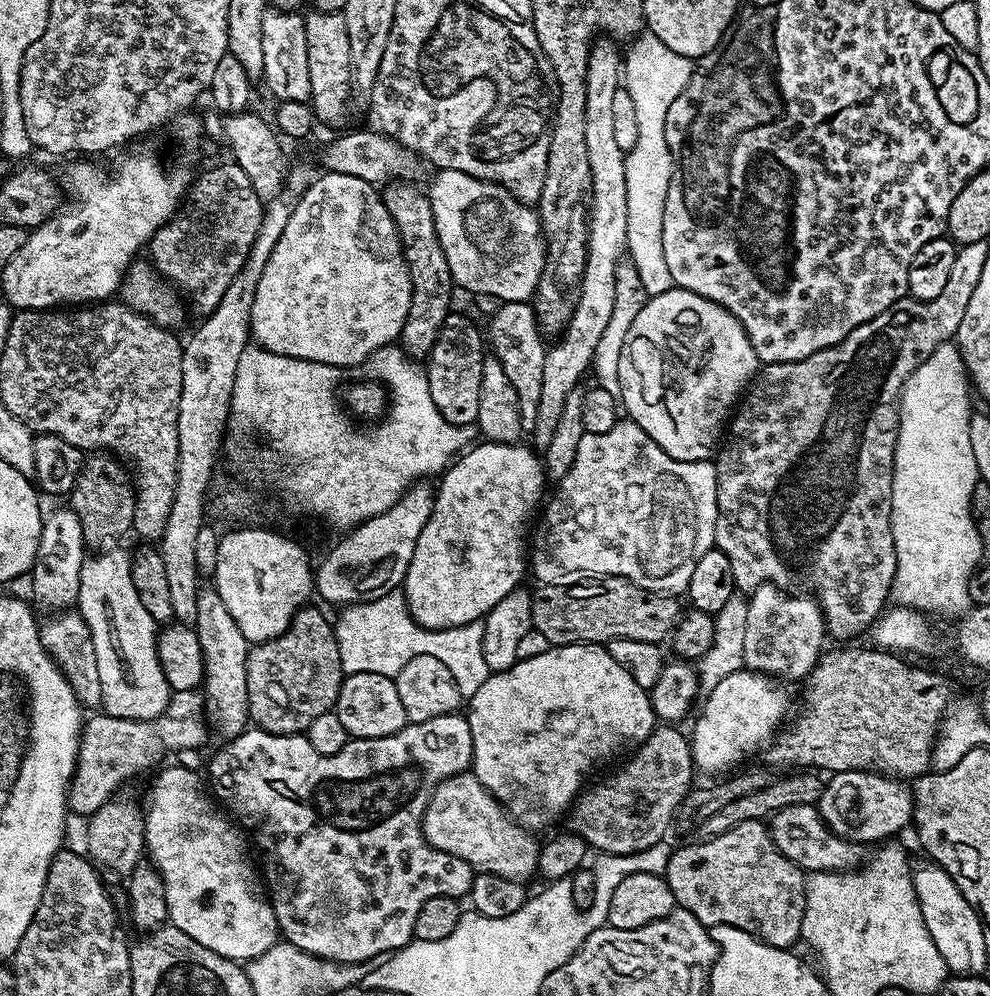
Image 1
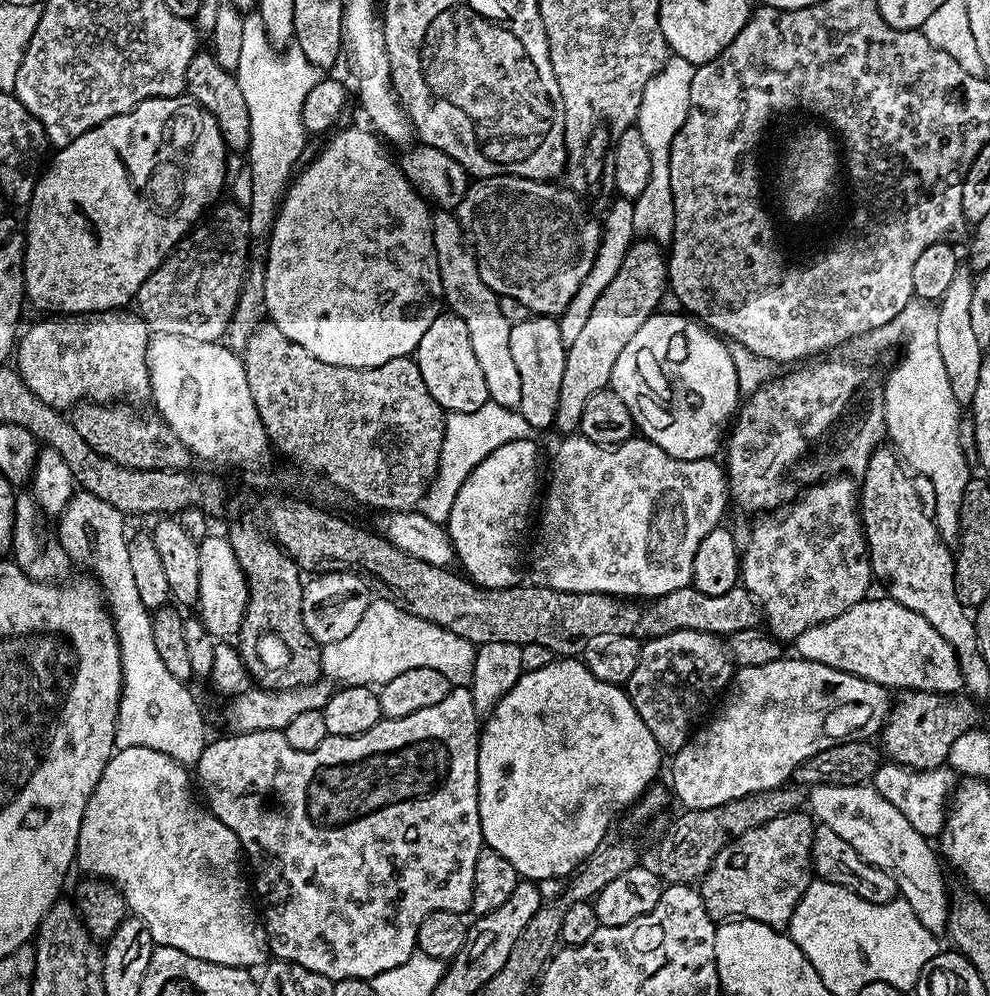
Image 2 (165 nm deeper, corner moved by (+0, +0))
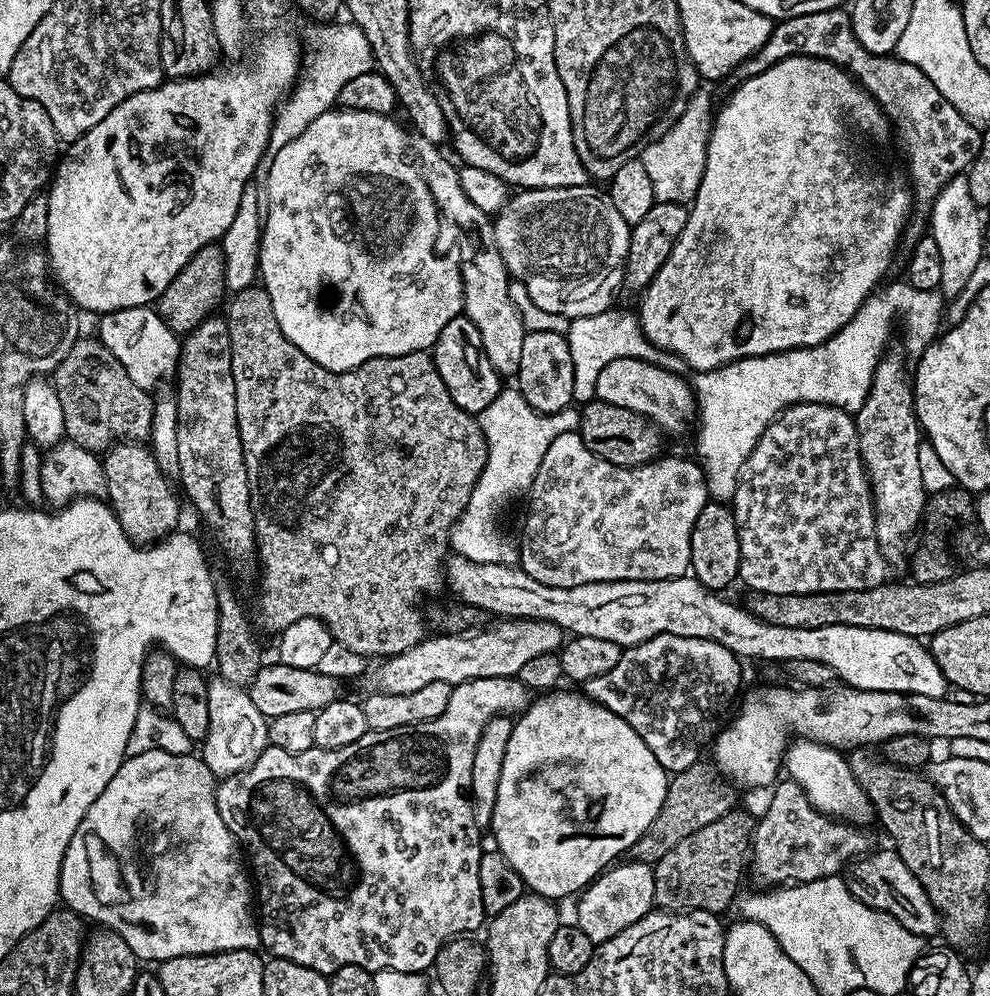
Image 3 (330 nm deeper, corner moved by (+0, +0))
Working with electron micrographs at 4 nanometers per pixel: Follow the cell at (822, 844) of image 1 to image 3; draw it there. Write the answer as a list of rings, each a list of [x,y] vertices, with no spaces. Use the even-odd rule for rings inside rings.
[[[891,847],[876,851],[869,851],[860,859],[852,861],[843,873],[842,879],[848,885],[850,894],[854,894],[858,902],[890,914],[914,935],[921,938],[935,937],[940,927],[939,915],[926,890],[922,890],[918,878],[910,874],[910,866],[906,866],[906,862],[902,862],[902,858]]]

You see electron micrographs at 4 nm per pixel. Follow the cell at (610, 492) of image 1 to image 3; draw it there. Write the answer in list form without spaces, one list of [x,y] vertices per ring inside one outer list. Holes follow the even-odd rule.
[[[579,431],[558,434],[554,442],[550,442],[550,450],[546,450],[546,458],[542,458],[542,466],[538,466],[538,474],[534,478],[527,493],[528,517],[524,520],[524,537],[518,540],[518,564],[530,578],[542,582],[546,586],[586,586],[590,582],[622,582],[623,580],[665,580],[685,575],[692,563],[692,535],[694,522],[698,522],[698,514],[710,502],[708,487],[704,481],[704,472],[695,459],[683,460],[680,456],[668,456],[651,460],[637,468],[618,466],[614,462],[606,462],[606,458],[598,458],[582,442]]]

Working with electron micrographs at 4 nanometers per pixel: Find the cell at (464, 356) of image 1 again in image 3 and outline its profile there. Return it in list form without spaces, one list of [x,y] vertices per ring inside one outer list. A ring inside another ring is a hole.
[[[461,314],[442,326],[442,334],[438,334],[430,355],[438,366],[438,374],[442,374],[442,382],[446,382],[446,390],[450,390],[450,398],[462,410],[478,414],[494,402],[502,387],[502,377],[490,366],[490,358],[482,350],[482,338],[478,338],[478,326],[468,316]]]

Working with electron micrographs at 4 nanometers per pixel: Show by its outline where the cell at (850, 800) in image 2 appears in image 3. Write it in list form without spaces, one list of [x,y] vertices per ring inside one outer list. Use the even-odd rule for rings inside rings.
[[[796,738],[787,745],[782,764],[787,779],[802,786],[806,798],[820,812],[857,826],[867,825],[867,820],[873,819],[874,809],[862,786],[858,786],[858,780],[854,778],[843,751],[827,748],[825,744],[813,740]]]

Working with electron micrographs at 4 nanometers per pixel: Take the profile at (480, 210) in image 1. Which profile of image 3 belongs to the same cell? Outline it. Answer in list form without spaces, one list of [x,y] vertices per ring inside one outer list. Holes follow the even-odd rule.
[[[586,183],[565,188],[525,188],[507,200],[492,220],[492,242],[502,254],[509,277],[526,288],[535,306],[570,320],[602,314],[613,303],[611,300],[624,282],[624,263],[630,246],[629,224],[618,214],[607,191],[592,187],[596,186]]]

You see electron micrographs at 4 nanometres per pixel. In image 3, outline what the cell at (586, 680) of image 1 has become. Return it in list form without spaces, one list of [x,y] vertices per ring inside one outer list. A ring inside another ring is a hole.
[[[560,691],[537,695],[528,709],[515,717],[510,742],[506,742],[506,758],[502,758],[498,800],[490,825],[495,847],[518,870],[525,889],[553,902],[583,892],[646,834],[662,810],[670,779],[658,758],[650,754],[650,746],[638,738],[634,726],[579,691]]]

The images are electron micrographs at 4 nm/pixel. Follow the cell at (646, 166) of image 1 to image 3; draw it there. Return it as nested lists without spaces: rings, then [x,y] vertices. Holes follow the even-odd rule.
[[[693,98],[686,106],[684,113],[676,119],[670,131],[645,143],[644,150],[638,159],[646,168],[647,177],[650,178],[657,201],[687,205],[696,199],[696,191],[702,182],[706,154],[710,150],[709,131],[710,112],[708,116],[707,106],[700,101],[700,98]]]

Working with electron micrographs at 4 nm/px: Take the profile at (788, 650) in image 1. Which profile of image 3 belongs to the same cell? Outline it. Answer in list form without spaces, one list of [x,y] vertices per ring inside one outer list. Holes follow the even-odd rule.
[[[792,404],[785,408],[783,412],[777,416],[773,424],[768,427],[762,434],[762,438],[758,438],[758,442],[754,446],[754,450],[750,454],[750,458],[746,458],[746,466],[742,466],[740,477],[738,478],[738,486],[734,498],[730,502],[733,514],[736,515],[736,529],[738,530],[738,546],[740,547],[740,575],[739,583],[745,584],[748,590],[757,592],[769,592],[770,594],[814,594],[815,592],[837,592],[838,590],[870,590],[874,586],[885,583],[884,568],[886,569],[886,561],[882,550],[878,546],[878,534],[876,533],[876,507],[872,501],[872,483],[868,480],[868,472],[864,468],[862,462],[862,454],[860,453],[860,435],[856,429],[856,422],[853,413],[847,412],[845,408],[835,408],[829,404]]]

